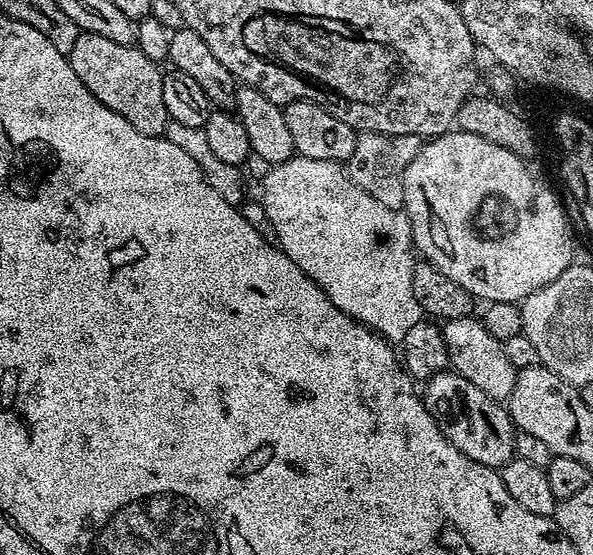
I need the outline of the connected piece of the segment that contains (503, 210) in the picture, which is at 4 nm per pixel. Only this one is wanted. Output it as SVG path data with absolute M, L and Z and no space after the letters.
M451 130L442 136L427 139L416 154L416 158L412 158L412 162L408 162L408 170L404 170L404 202L402 208L412 226L412 238L414 239L417 255L425 263L432 265L440 274L452 278L452 282L464 286L464 290L468 290L471 296L479 301L518 304L526 300L528 294L540 290L540 286L560 278L560 274L564 274L564 270L568 270L570 265L575 263L574 236L570 233L570 224L566 221L566 212L562 209L561 202L554 197L553 190L545 188L526 169L526 164L527 161L523 157L504 150L504 146L496 146L496 142L488 142L476 134Z

